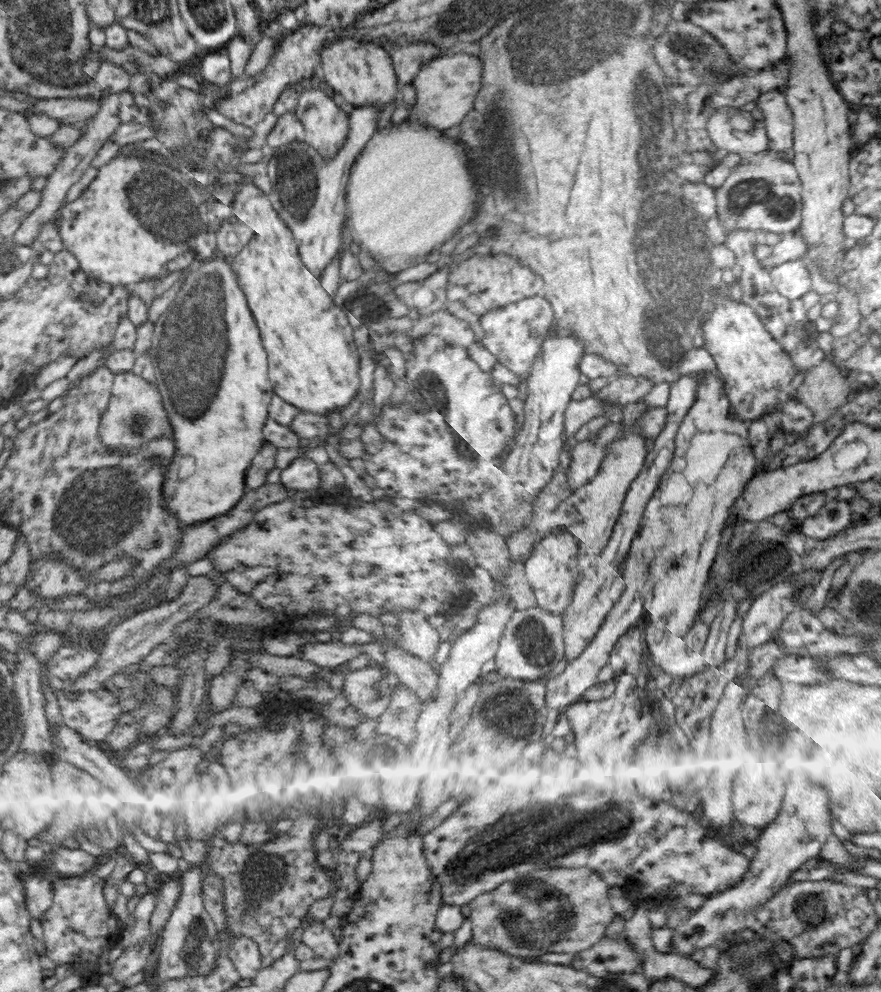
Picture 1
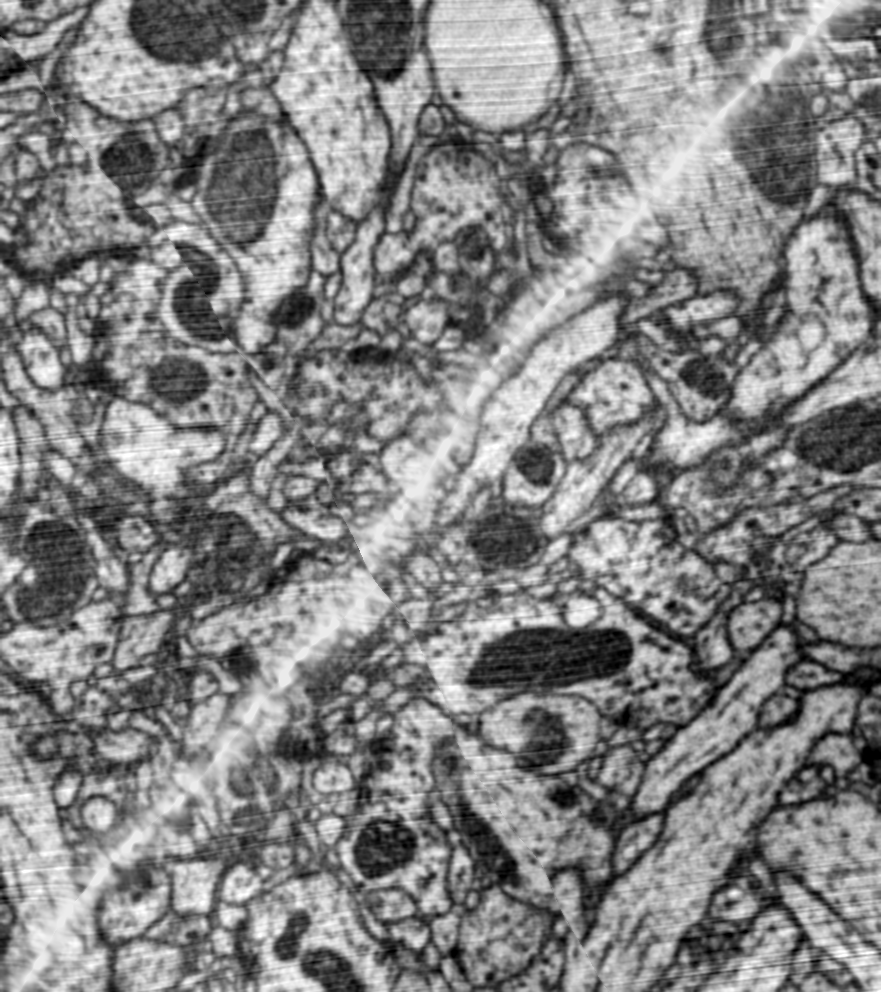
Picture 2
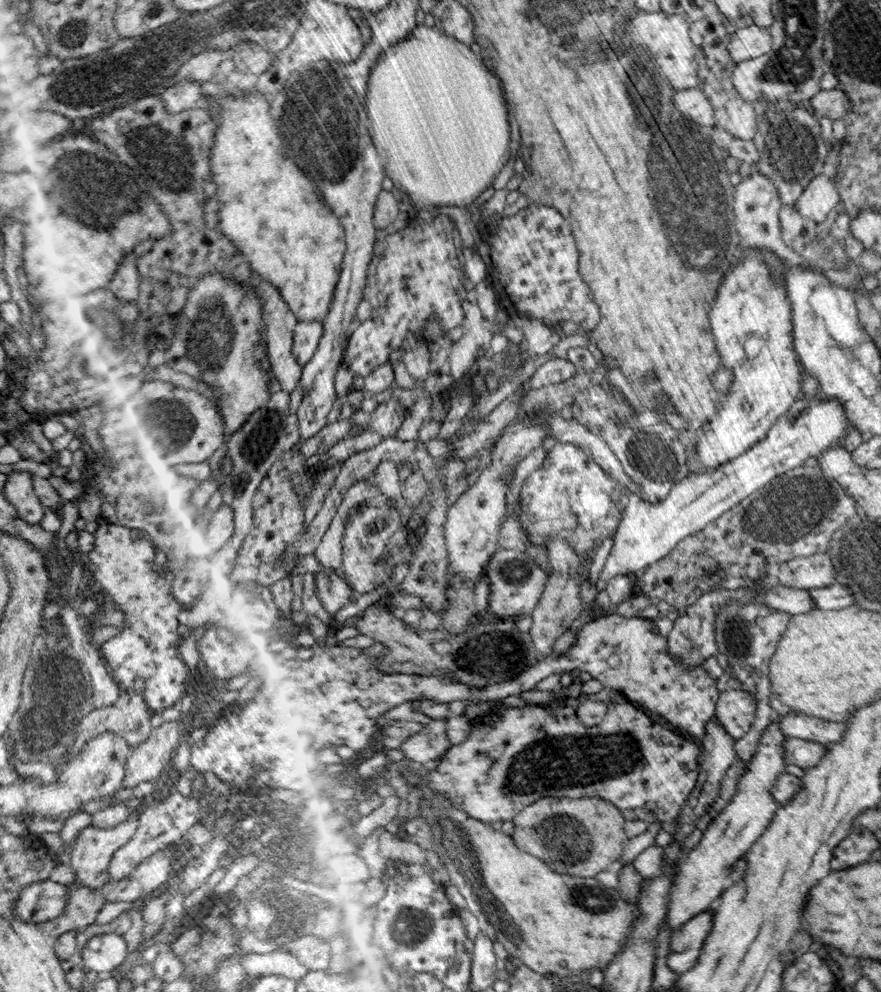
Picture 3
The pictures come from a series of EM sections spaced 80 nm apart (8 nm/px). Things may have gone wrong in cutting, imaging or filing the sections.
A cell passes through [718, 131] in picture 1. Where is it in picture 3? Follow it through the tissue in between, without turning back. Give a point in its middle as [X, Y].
[749, 43]

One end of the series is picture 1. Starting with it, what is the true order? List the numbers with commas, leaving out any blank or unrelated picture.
1, 2, 3

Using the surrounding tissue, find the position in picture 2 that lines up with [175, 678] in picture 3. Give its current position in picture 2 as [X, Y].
[183, 560]

